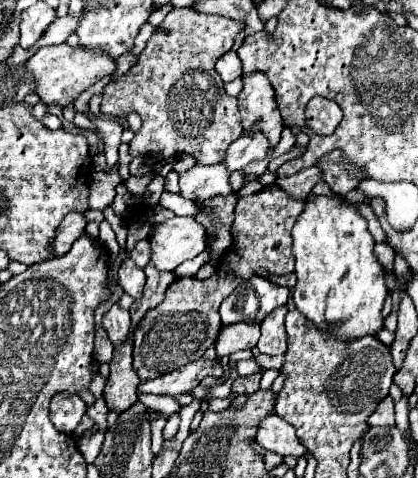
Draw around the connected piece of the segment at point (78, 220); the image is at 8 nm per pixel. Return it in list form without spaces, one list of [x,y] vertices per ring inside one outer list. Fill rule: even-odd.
[[[69,213],[61,227],[59,227],[59,233],[53,241],[53,253],[55,255],[63,255],[71,249],[71,245],[85,233],[85,227],[87,227],[87,219],[83,217],[83,213]]]

